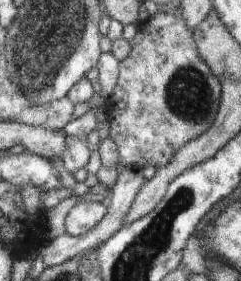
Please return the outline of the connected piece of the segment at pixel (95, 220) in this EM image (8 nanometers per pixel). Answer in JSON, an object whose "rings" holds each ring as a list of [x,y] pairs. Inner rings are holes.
{"rings":[[[102,203],[76,204],[65,218],[65,234],[72,237],[84,235],[99,224],[107,211]]]}

